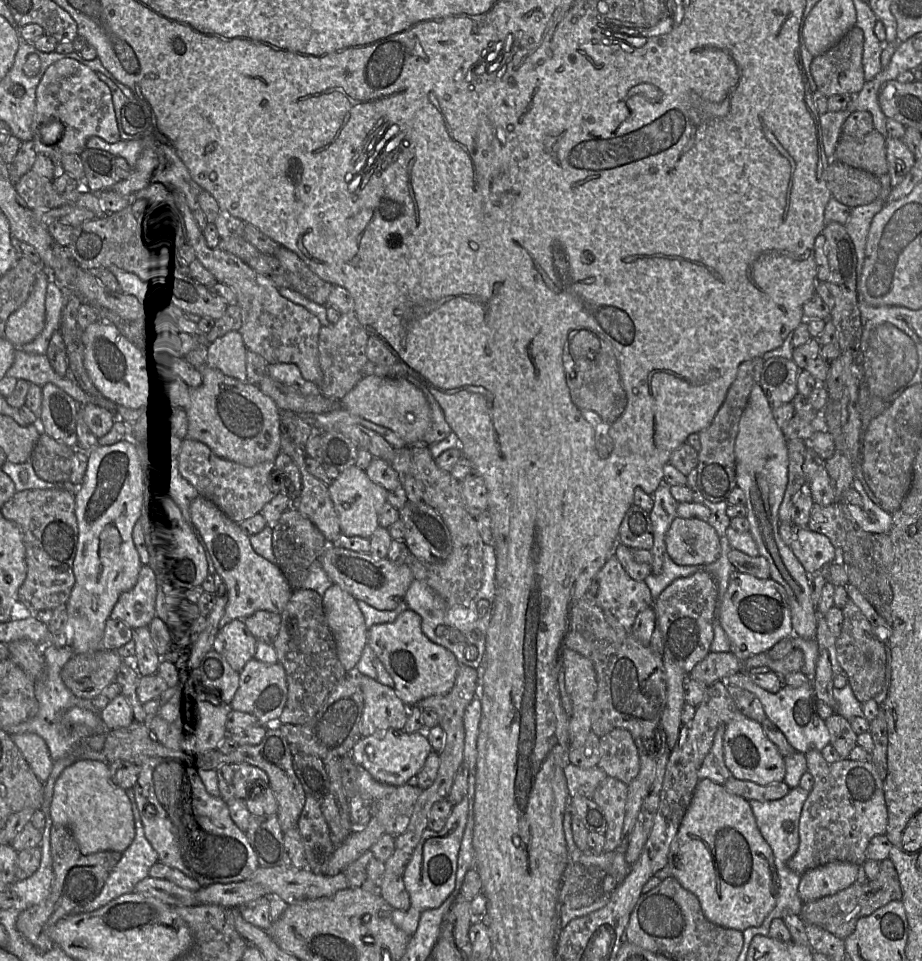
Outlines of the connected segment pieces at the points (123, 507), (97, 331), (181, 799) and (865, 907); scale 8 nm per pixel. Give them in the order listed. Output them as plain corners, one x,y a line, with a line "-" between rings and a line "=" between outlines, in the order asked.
133,439
97,445
88,453
84,480
75,494
78,524
73,564
75,584
66,603
69,645
75,654
102,650
106,621
120,595
137,583
143,566
133,541
133,527
144,515
143,464
=
99,319
82,331
82,343
83,363
90,379
104,397
117,405
136,409
154,398
168,394
168,384
151,358
125,337
116,325
=
151,758
136,765
139,765
139,775
136,784
131,789
134,792
134,799
143,825
144,836
156,851
158,862
161,862
170,868
179,870
184,875
196,880
202,887
207,887
212,884
227,884
244,881
249,879
260,868
257,856
246,833
241,831
231,819
228,804
221,797
214,797
207,792
202,777
202,772
206,770
199,770
195,767
183,765
176,760
166,758
=
890,859
879,863
879,874
874,880
863,884
855,882
834,895
804,903
799,915
804,924
818,926
844,941
854,932
859,919
871,915
890,902
901,901
902,890
893,863

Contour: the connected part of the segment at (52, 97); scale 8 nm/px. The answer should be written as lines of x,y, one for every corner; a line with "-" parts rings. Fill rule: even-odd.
63,58
54,62
43,74
36,89
36,108
31,131
36,152
51,159
58,170
60,170
62,155
80,155
87,148
86,143
90,137
99,137
107,143
116,143
120,140
109,88
92,69
71,58
-
54,120
64,125
63,135
56,144
45,144
40,136
40,128

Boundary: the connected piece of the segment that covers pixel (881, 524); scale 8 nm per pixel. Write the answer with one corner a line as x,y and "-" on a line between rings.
857,478
853,482
853,488
862,499
861,507
846,504
847,510
855,524
869,533
889,533
892,526
892,514
882,510
879,505
874,504
869,499

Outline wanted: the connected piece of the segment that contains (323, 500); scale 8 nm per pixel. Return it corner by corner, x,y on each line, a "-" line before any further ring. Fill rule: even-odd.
299,468
302,491
292,506
306,516
331,543
342,533
339,516
331,499
327,484
311,475
307,468

